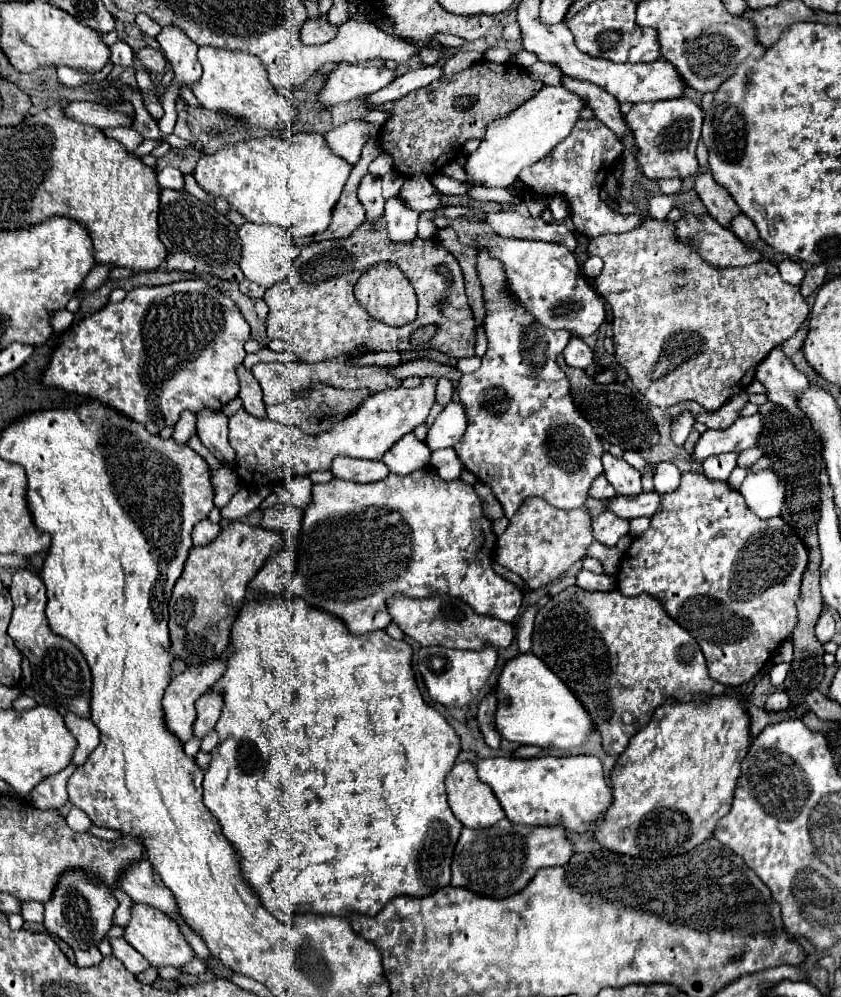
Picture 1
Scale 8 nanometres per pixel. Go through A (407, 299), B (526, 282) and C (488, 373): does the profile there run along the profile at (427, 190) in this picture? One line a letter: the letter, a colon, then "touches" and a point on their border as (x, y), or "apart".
A: apart
B: apart
C: apart

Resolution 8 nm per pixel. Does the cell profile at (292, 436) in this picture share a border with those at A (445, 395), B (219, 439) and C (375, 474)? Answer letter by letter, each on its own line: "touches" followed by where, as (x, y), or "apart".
A: touches (435, 390)
B: touches (228, 440)
C: touches (353, 457)

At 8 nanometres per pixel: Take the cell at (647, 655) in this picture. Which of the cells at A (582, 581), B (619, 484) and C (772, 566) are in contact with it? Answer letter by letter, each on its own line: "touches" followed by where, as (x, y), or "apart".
A: touches (594, 591)
B: apart
C: touches (680, 627)

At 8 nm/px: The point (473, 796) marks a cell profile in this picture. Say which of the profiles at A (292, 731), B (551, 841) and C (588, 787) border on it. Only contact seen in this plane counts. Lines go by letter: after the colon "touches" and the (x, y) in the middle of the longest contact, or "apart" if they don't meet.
A: touches (447, 797)
B: touches (484, 827)
C: touches (490, 789)

